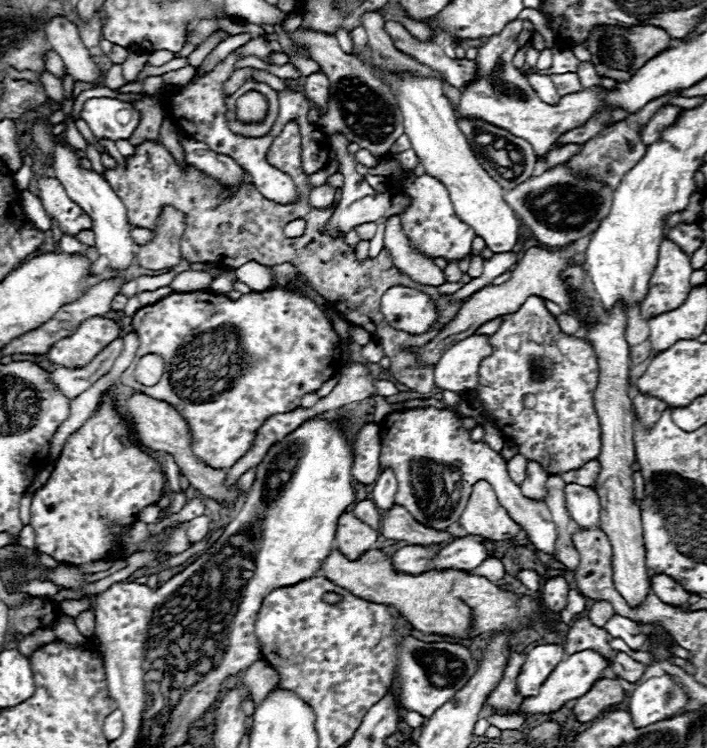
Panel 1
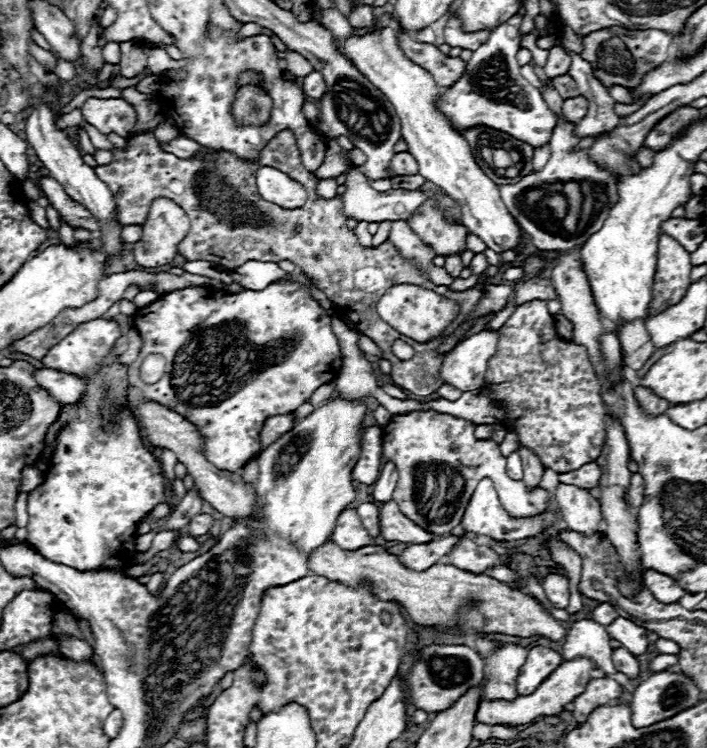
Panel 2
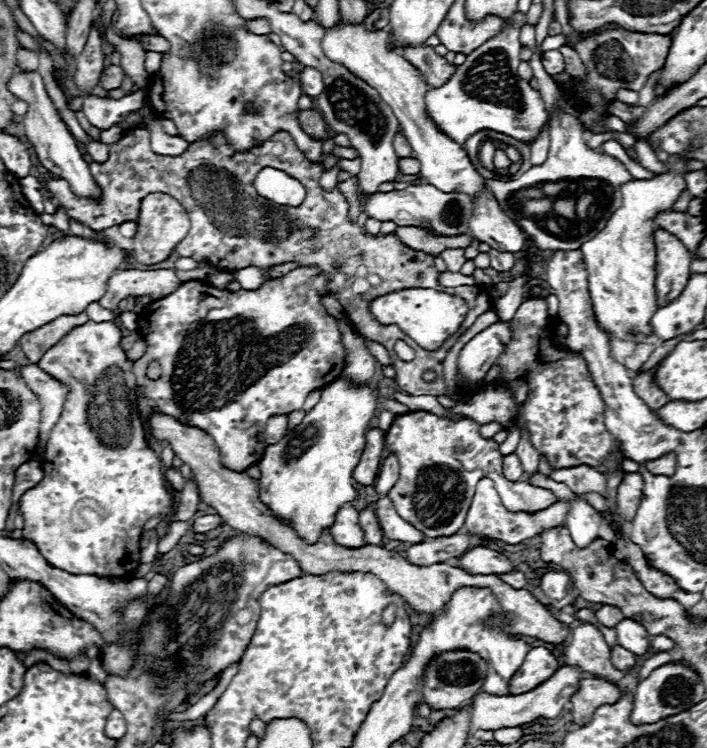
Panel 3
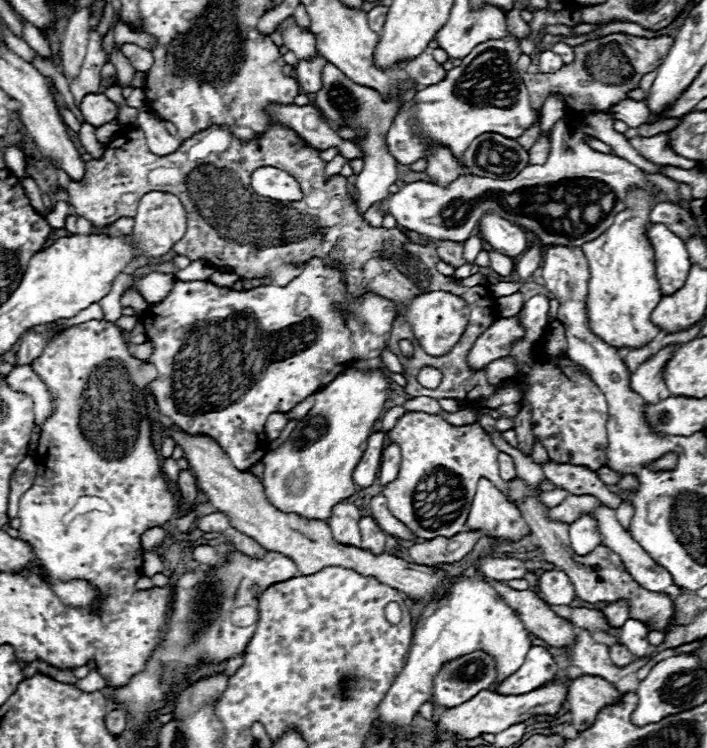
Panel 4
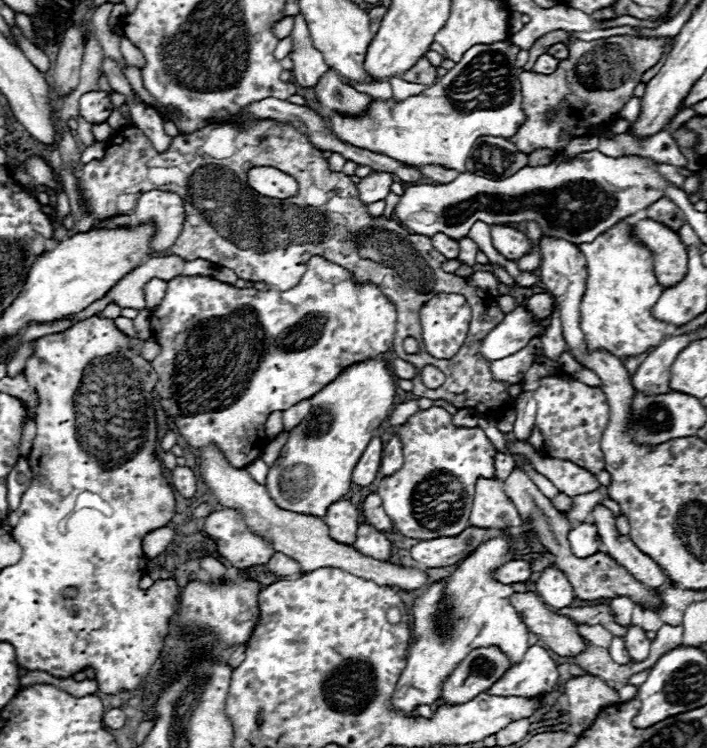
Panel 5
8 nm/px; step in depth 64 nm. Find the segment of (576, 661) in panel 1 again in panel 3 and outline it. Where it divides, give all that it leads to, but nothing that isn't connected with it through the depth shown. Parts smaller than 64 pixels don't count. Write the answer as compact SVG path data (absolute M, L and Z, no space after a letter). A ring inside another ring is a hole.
M560 666L546 682L542 682L538 688L518 694L518 696L492 696L486 692L480 692L472 702L472 724L470 732L474 730L498 730L498 728L510 728L510 726L522 726L528 724L540 716L544 718L558 718L564 710L564 706L570 702L572 694L580 688L582 674L578 668L572 666Z

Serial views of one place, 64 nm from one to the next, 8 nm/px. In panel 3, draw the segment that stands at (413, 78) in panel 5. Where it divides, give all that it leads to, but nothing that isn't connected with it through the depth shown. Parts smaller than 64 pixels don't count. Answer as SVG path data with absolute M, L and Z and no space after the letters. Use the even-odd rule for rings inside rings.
M432 46L404 48L404 52L410 52L410 62L426 76L428 84L434 88L438 88L440 84L446 84L456 72L456 66L448 64L446 58L436 54Z

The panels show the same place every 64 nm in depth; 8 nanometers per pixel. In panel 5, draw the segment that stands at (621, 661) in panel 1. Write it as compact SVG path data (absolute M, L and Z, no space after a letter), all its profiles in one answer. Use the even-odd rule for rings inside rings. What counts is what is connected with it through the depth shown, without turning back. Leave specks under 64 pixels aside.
M614 638L612 644L608 646L608 652L610 652L612 660L616 660L616 664L628 664L628 662L632 662L628 650L624 648L624 640L622 638Z

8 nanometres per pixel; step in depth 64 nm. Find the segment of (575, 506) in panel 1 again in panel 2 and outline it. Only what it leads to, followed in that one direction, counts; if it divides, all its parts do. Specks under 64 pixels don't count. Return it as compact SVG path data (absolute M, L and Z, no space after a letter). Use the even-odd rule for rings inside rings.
M560 484L556 488L556 500L562 508L562 516L570 530L586 536L598 532L598 524L602 520L600 504L594 496L590 496L590 490Z

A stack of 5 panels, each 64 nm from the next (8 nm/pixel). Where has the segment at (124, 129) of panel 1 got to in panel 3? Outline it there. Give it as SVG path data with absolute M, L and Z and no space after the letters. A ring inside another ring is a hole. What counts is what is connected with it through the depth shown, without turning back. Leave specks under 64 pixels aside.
M136 90L132 96L124 96L120 100L88 96L82 104L82 112L86 114L92 126L100 130L108 130L120 124L130 112L138 110L140 106L142 106L142 90Z

